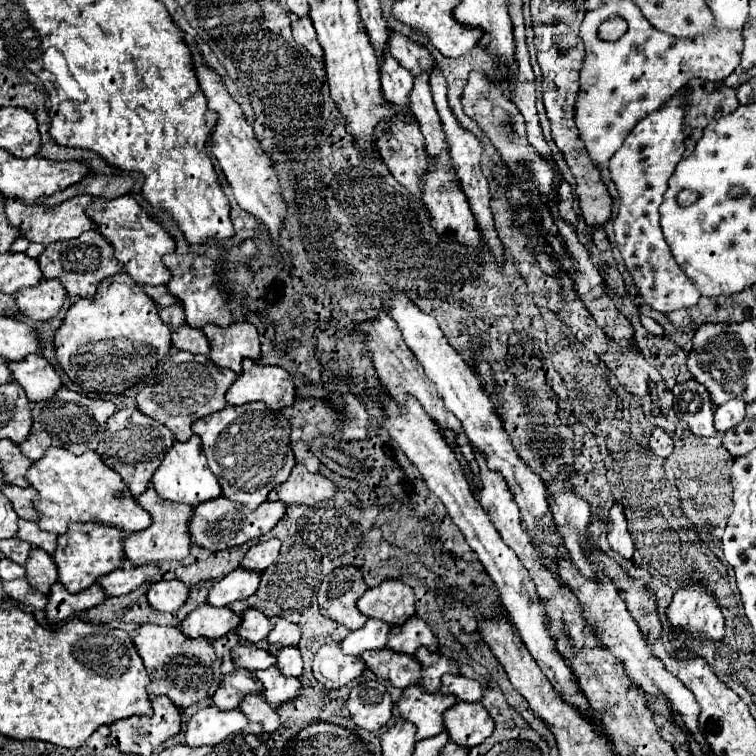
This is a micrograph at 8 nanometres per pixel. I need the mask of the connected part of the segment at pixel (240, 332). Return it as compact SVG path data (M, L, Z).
M236 322L236 324L228 326L226 330L208 324L208 326L202 328L202 332L206 334L206 338L210 342L210 358L220 368L230 368L236 374L242 374L242 360L244 358L250 358L252 362L258 362L260 360L260 340L258 340L258 332L256 332L256 326L252 326L248 322Z

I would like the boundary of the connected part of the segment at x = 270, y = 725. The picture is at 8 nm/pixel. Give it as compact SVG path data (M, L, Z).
M248 694L248 696L244 696L244 700L240 702L238 708L244 712L244 716L250 722L258 722L264 732L272 734L280 726L280 718L276 714L276 708L270 706L260 694Z

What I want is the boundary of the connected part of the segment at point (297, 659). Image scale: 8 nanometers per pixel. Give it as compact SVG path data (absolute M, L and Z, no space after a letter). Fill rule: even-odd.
M286 646L276 652L276 666L286 676L300 676L302 674L302 656L296 646Z

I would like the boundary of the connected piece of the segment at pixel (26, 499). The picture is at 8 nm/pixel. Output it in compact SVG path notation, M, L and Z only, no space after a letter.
M4 484L2 490L20 518L24 518L24 520L36 520L38 518L36 510L32 510L32 500L36 496L34 488L20 488L14 484Z

